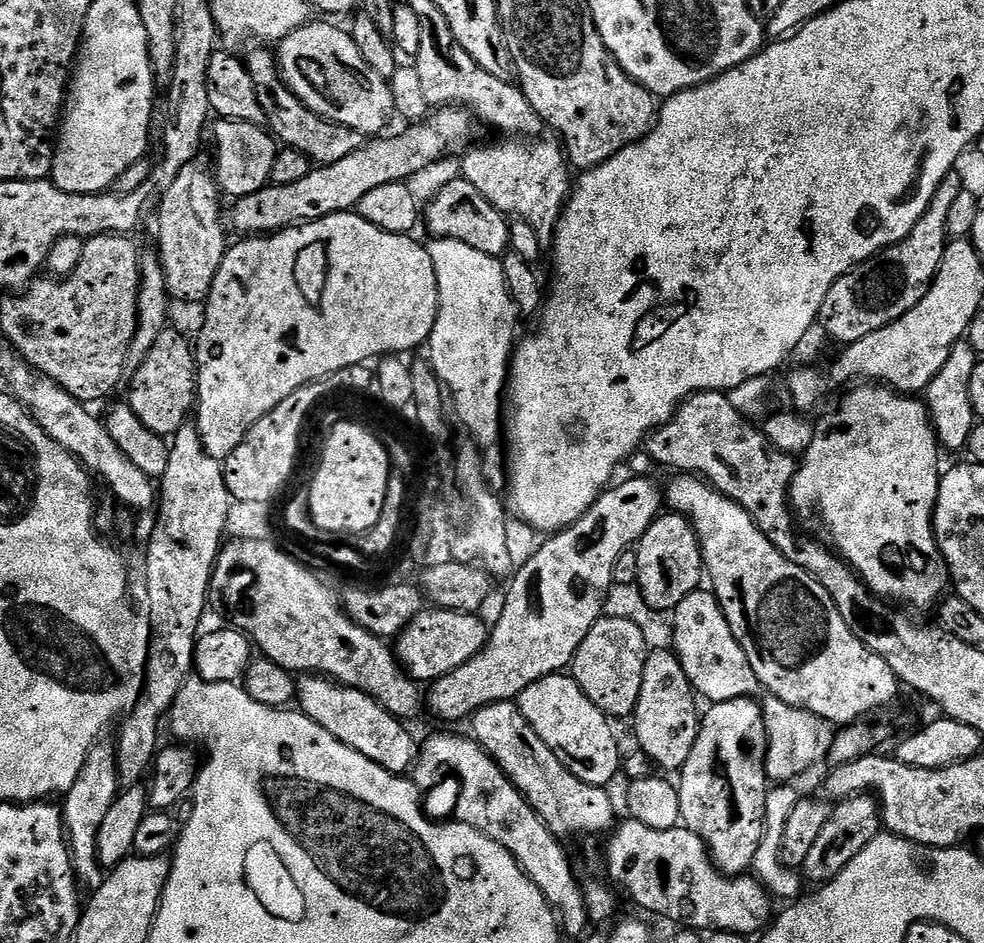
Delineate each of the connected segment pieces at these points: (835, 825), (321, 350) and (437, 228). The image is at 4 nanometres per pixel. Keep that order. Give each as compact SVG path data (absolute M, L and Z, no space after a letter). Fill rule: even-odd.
M861 794L839 801L833 807L826 827L818 834L810 855L806 857L802 869L803 879L807 883L809 880L812 886L823 886L838 878L838 874L842 874L842 870L846 870L846 866L850 866L850 862L854 862L854 858L858 858L858 854L862 854L862 850L866 850L866 846L870 846L873 838L881 835L881 832L882 817L875 795Z
M355 211L335 212L326 218L309 220L291 228L283 228L280 232L270 232L263 236L249 236L240 238L224 253L222 262L218 266L218 274L214 274L214 286L210 290L208 299L203 305L204 325L200 328L200 337L195 337L194 351L196 353L196 407L194 409L194 423L202 438L202 446L210 458L223 462L227 456L234 454L234 450L246 438L246 434L274 406L286 402L294 390L324 380L336 372L346 370L346 366L368 364L377 358L393 354L408 354L415 348L423 349L432 337L432 331L438 318L440 309L440 295L438 294L438 278L434 274L434 262L430 258L427 247L412 240L411 235L399 236L390 234L370 222L366 222Z
M463 178L444 184L436 192L436 197L423 209L422 220L428 223L429 237L437 240L457 240L466 242L466 246L474 246L474 250L482 250L482 254L500 258L509 251L508 226L509 217L498 211L470 182Z

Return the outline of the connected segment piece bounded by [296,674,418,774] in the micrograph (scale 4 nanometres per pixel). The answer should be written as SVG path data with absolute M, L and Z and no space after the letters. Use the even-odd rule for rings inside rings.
M308 674L296 685L296 700L299 711L318 722L322 730L334 734L338 742L350 746L350 750L358 750L358 754L370 758L370 762L382 766L387 772L404 774L415 765L418 740L416 744L399 716L391 716L378 701L362 690L337 684L327 676Z

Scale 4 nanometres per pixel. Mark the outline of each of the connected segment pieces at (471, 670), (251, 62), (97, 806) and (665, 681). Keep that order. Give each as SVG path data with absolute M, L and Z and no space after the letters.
M630 478L625 484L617 483L611 490L601 492L600 496L590 506L590 510L586 510L586 514L579 516L568 528L561 528L559 532L549 535L548 540L524 565L515 569L514 575L511 577L512 585L508 588L508 593L504 596L504 609L500 612L500 617L493 623L490 628L490 635L484 649L470 658L470 662L466 662L462 666L458 666L458 670L454 670L450 674L446 674L442 678L431 681L429 690L426 692L426 704L432 707L432 712L436 716L441 716L444 720L464 720L476 715L478 710L482 710L488 704L503 704L505 702L515 701L522 694L522 690L526 690L526 686L530 686L534 682L538 682L547 676L554 676L563 673L565 669L571 665L572 655L578 650L578 646L582 646L582 638L586 638L586 634L590 634L590 626L594 626L594 622L598 622L600 617L604 615L604 603L606 602L606 594L612 588L612 575L614 574L614 566L618 562L618 558L622 558L622 554L629 551L633 546L640 543L642 534L646 534L646 530L650 530L650 526L656 521L657 516L662 512L662 492L655 488L648 478Z
M267 47L253 48L256 49L246 56L248 73L250 78L254 78L254 90L258 90L258 102L262 102L262 110L268 119L266 127L284 148L301 152L312 161L313 165L319 166L342 162L346 154L354 154L354 150L358 150L365 144L365 137L361 133L355 132L353 128L334 124L331 120L314 114L305 104L300 103L299 98L284 85L284 80L280 77L277 57L273 53L271 56L264 49Z
M98 742L88 751L88 757L82 766L82 774L78 774L78 782L74 782L74 786L63 797L64 804L62 803L64 830L68 841L68 850L72 853L72 866L76 869L77 881L84 886L89 884L89 889L92 890L99 886L102 879L102 869L98 858L98 830L102 827L106 813L121 791L118 770L116 769L116 749L111 743L109 745L104 743Z
M666 648L649 651L646 670L642 670L642 694L638 694L634 721L639 751L647 754L657 769L675 773L690 758L702 719L701 713L696 713L696 703L698 697L675 651Z

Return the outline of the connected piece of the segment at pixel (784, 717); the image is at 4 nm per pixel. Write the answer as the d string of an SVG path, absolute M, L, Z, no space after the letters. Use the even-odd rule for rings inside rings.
M765 695L760 700L760 709L766 722L768 734L768 757L766 774L769 781L784 786L787 780L796 780L804 776L815 764L824 762L832 748L833 725L801 708L782 702L777 696Z

